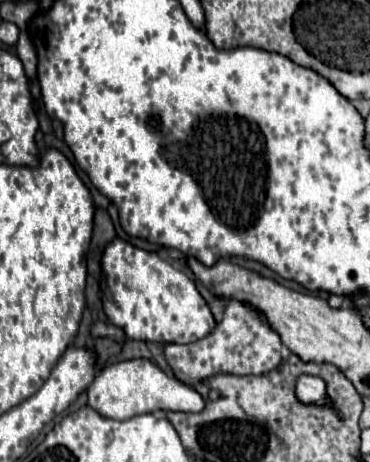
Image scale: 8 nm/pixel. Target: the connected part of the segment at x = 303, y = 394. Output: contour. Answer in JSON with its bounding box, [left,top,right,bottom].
[297,375,327,403]

